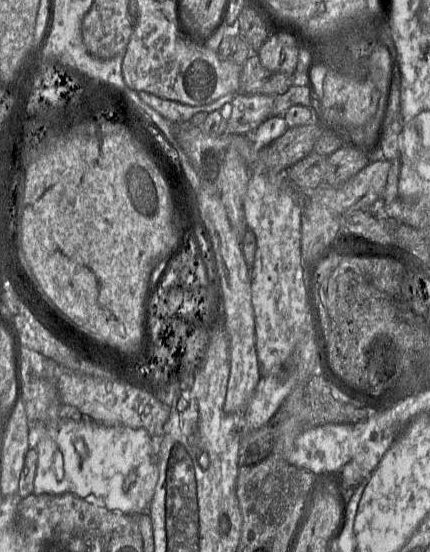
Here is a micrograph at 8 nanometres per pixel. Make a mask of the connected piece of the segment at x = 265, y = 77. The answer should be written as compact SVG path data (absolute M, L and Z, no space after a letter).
M253 53L242 65L238 93L278 96L292 85L293 74L268 70L262 65L258 54Z

